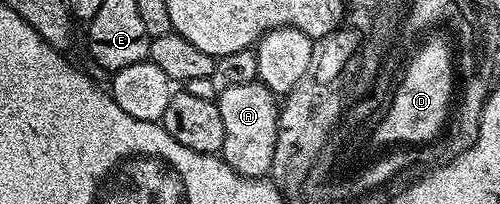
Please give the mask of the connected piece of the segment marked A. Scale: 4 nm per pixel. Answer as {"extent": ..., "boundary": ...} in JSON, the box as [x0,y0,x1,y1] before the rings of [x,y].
{"extent":[217,80,279,178],"boundary":[[[258,80],[240,85],[224,84],[217,93],[221,123],[225,123],[225,143],[221,154],[223,162],[241,177],[262,178],[270,174],[273,147],[277,143],[279,106],[276,94]]]}

